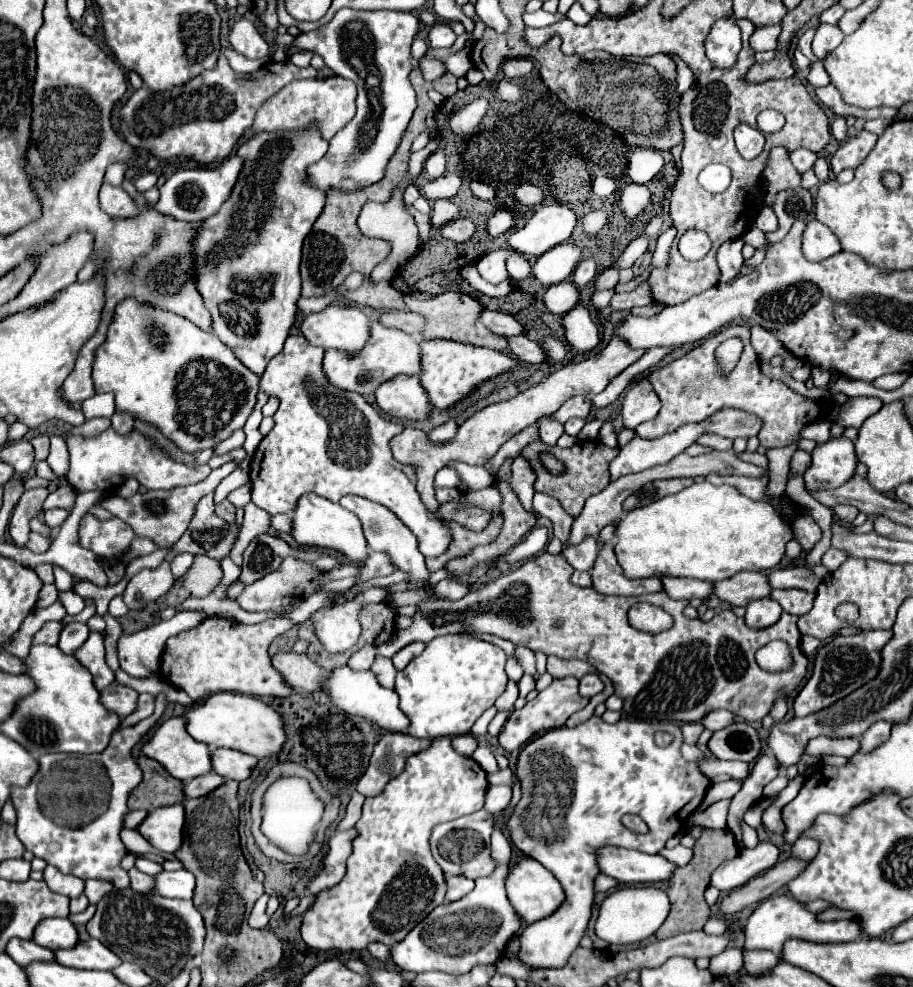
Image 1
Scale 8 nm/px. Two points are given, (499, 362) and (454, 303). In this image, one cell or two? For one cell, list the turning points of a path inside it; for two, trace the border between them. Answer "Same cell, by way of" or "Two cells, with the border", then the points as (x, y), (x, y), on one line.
Two cells, with the border (421, 338), (454, 340), (455, 342), (460, 342), (461, 344), (470, 344), (473, 346), (492, 348), (493, 350), (498, 350), (501, 352), (508, 352)

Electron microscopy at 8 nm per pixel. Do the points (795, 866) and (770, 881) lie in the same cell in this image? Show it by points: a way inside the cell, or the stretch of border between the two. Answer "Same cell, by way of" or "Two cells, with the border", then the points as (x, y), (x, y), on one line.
Same cell, by way of (782, 872)

